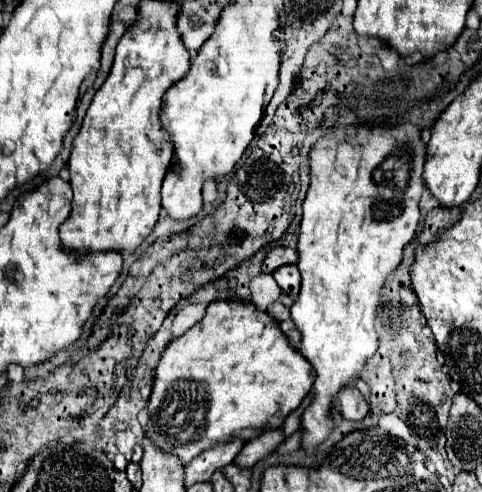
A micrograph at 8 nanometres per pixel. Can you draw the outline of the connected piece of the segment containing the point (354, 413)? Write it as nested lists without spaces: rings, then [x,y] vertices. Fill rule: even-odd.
[[[353,386],[353,388],[345,388],[345,392],[341,396],[337,396],[339,400],[339,410],[341,410],[341,416],[345,420],[363,420],[367,414],[369,414],[369,406],[367,402],[363,400],[363,396],[359,394],[359,390]]]

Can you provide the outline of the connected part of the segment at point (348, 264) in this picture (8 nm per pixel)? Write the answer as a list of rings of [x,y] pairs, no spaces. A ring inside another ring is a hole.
[[[341,110],[339,124],[331,132],[327,132],[313,146],[309,158],[311,158],[311,186],[309,186],[307,198],[303,202],[303,220],[301,220],[301,228],[299,228],[299,248],[297,248],[299,250],[297,268],[301,272],[301,292],[299,292],[297,300],[295,300],[295,304],[291,306],[291,320],[295,322],[295,328],[301,332],[301,348],[299,348],[299,352],[311,362],[313,368],[317,368],[317,380],[313,384],[313,400],[303,410],[303,414],[301,414],[301,428],[299,428],[299,432],[301,432],[301,450],[307,450],[309,456],[317,456],[319,446],[333,434],[333,428],[335,428],[335,422],[333,422],[333,398],[347,384],[353,384],[359,378],[359,374],[367,366],[367,360],[377,352],[379,336],[375,332],[375,316],[377,316],[377,310],[381,306],[381,290],[387,284],[389,276],[399,266],[401,256],[403,256],[403,248],[415,238],[417,226],[419,226],[419,218],[421,218],[421,214],[419,214],[419,198],[421,198],[421,194],[425,190],[425,186],[423,186],[425,146],[421,144],[421,132],[419,132],[419,128],[413,126],[413,124],[403,124],[403,126],[397,126],[397,128],[391,128],[391,130],[383,130],[383,128],[371,128],[369,130],[369,128],[357,124],[353,112]]]

